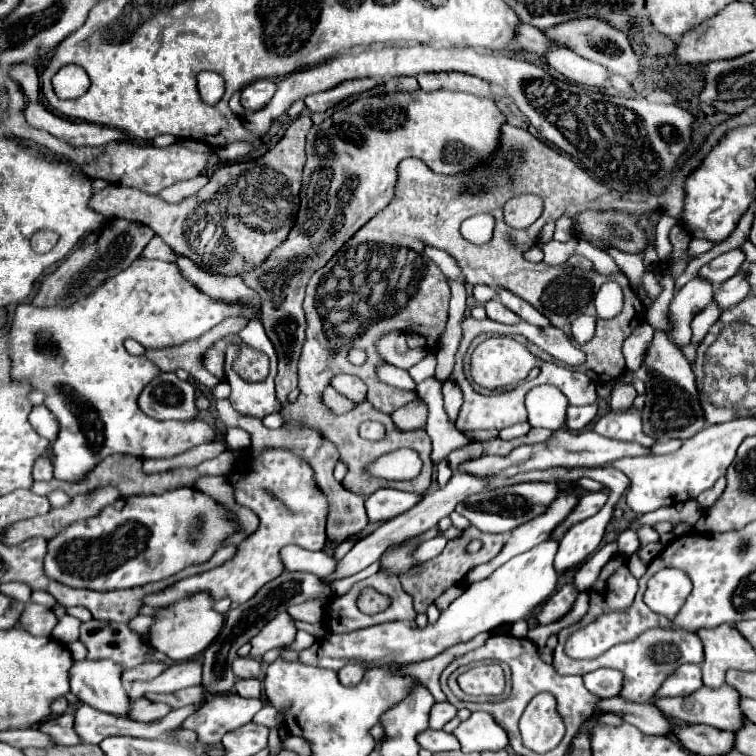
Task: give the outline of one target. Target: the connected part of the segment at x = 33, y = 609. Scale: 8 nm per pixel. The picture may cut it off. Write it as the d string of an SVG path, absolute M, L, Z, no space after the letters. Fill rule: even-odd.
M31 602L27 604L19 620L19 626L35 636L51 636L51 630L55 624L57 624L57 616L53 614L53 610Z

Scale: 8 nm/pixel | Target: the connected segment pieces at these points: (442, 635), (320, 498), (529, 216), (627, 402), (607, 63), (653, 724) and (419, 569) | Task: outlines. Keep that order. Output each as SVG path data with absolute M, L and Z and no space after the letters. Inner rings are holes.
M549 538L535 546L533 550L527 550L525 554L519 554L511 558L507 564L499 566L489 578L481 582L473 582L467 586L467 590L451 602L447 610L441 612L439 620L435 624L427 624L425 628L411 626L409 622L387 622L377 624L371 628L363 628L349 634L329 634L325 638L315 640L313 646L299 652L299 660L305 664L313 664L317 668L329 668L329 670L341 670L341 666L347 664L363 664L363 666L403 666L411 662L421 662L427 658L433 658L447 648L469 642L481 632L491 632L497 626L509 622L517 622L531 614L541 602L545 602L555 586L557 586L557 570L553 566L555 554L557 554L559 540Z
M267 448L259 456L249 458L243 466L237 466L237 470L229 474L229 484L233 486L235 502L259 516L261 524L257 532L249 534L237 546L237 554L225 564L183 578L157 594L149 594L149 598L145 598L147 606L161 608L181 600L183 596L203 590L209 590L217 600L229 596L233 604L245 604L257 594L257 590L261 590L261 586L285 572L279 554L283 546L295 544L303 546L305 550L323 550L327 542L325 518L329 514L329 502L325 494L317 490L317 482L313 482L313 470L309 470L305 458L297 458L297 454L285 448Z
M521 194L505 204L505 222L513 228L527 228L541 216L541 212L543 202L539 196Z
M615 381L613 388L611 388L609 404L611 404L613 410L625 410L625 408L629 408L633 404L635 396L637 396L637 392L635 392L635 388L631 384Z
M575 18L573 22L561 22L557 26L551 26L551 28L543 30L543 34L551 42L573 50L575 54L579 54L579 56L583 56L587 60L603 64L605 68L609 68L615 74L625 76L627 80L633 80L641 70L639 58L633 52L627 34L617 30L615 26L609 26L609 22L601 22L601 18Z
M617 696L617 698L599 700L595 710L605 712L605 714L619 714L623 722L639 728L645 734L663 736L671 732L671 722L653 704L635 704L635 702L627 702Z
M469 526L469 528L465 528L465 530L461 532L461 536L449 540L447 546L445 546L445 550L443 550L437 558L427 560L427 562L415 566L413 570L405 572L405 574L401 576L401 584L403 584L403 590L405 590L409 596L413 596L413 600L415 600L415 610L417 610L417 612L425 612L425 610L437 600L439 594L443 594L447 588L455 586L455 584L459 584L459 582L467 576L467 572L469 572L471 568L475 568L475 566L479 566L479 564L483 564L483 562L493 560L493 558L501 552L501 546L505 546L505 538L509 538L509 534L485 534L485 532L477 530L475 526ZM473 538L483 540L483 548L481 548L477 554L467 554L467 552L465 552L465 544L467 544L469 540L473 540Z

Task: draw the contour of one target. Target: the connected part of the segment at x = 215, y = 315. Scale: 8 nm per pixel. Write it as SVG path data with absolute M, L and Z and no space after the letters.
M137 258L129 268L125 268L123 272L119 272L117 276L105 280L103 284L99 284L87 298L81 298L81 302L73 304L73 306L53 306L53 308L39 308L39 306L33 306L33 304L19 304L15 308L15 316L13 316L13 326L9 330L9 358L11 358L11 380L13 382L23 382L23 384L29 384L33 390L39 390L45 394L45 406L51 410L51 414L57 418L59 422L59 434L57 434L57 440L53 442L51 446L51 456L53 456L53 466L55 466L55 478L63 478L63 480L79 480L83 478L83 474L87 470L91 470L99 460L103 460L105 456L109 454L131 454L131 456L137 456L137 458L171 458L171 456L177 456L197 444L204 444L214 442L217 437L216 430L201 420L194 421L160 421L149 418L147 414L141 412L141 408L137 406L137 398L141 394L141 390L159 374L159 370L155 366L151 366L151 362L147 358L133 358L125 348L123 348L123 342L127 338L133 338L137 342L141 342L145 348L169 348L169 346L177 346L177 344L183 344L183 342L189 342L189 340L197 340L199 336L203 336L205 332L209 332L213 326L221 324L225 318L235 318L235 316L241 316L245 320L253 320L257 318L257 310L253 304L249 302L223 302L223 300L215 300L211 296L207 296L205 292L201 292L197 288L197 284L193 284L191 280L187 280L179 266L173 264L173 262L161 262L161 260L145 260L145 258Z

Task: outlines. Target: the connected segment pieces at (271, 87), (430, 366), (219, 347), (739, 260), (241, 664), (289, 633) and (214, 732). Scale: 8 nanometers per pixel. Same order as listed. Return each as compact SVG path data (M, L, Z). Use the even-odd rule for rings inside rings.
M257 80L241 90L241 104L245 112L257 112L261 106L267 106L275 94L275 82L273 80Z
M431 354L429 358L423 358L419 364L415 364L413 368L409 368L409 376L419 384L421 380L433 376L435 372L435 354Z
M219 340L205 352L205 366L211 374L215 374L219 380L223 378L223 358L225 358L227 340Z
M741 250L725 252L719 258L711 260L709 264L705 264L699 270L697 278L705 278L711 284L721 284L721 282L729 280L731 276L735 276L739 272L739 266L743 264L743 260L745 260L745 254Z
M245 656L245 658L237 658L233 662L233 672L235 676L239 678L253 678L253 676L259 676L261 674L261 662L251 658L251 656Z
M287 612L277 614L273 620L269 620L261 632L257 636L251 638L251 656L261 658L265 652L273 650L273 648L283 648L281 656L285 656L287 660L295 662L297 660L297 652L287 648L295 642L295 624L293 618Z
M235 692L215 694L179 728L193 730L197 734L199 746L217 746L223 734L251 722L261 708L263 704L257 698L243 698Z

